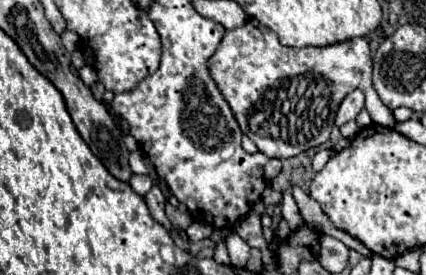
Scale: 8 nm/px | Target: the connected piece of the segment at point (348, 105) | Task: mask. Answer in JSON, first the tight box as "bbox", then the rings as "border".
{"bbox":[336,90,364,126],"border":[[[360,90],[350,92],[344,102],[340,104],[340,110],[336,114],[336,126],[342,126],[358,116],[358,112],[364,108],[364,94]]]}

